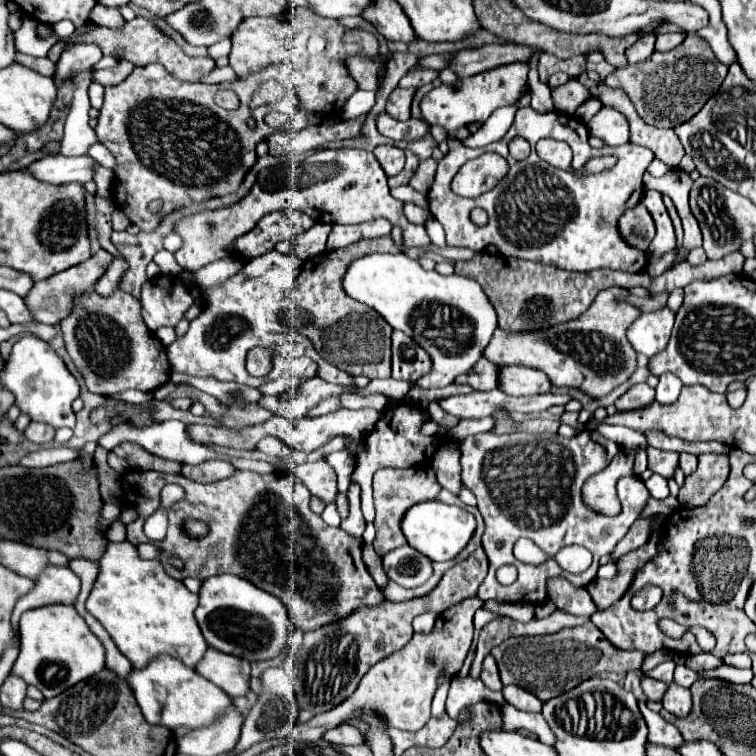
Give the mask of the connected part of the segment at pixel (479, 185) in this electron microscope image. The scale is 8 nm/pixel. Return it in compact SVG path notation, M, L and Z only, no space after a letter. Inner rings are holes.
M484 153L460 167L454 177L454 193L460 197L480 197L484 191L490 191L504 179L508 173L508 161L494 153Z

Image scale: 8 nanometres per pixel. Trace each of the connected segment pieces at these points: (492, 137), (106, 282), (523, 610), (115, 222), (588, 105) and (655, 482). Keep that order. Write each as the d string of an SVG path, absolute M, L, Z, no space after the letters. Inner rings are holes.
M516 101L514 105L508 105L508 107L498 107L498 109L482 123L482 127L464 141L464 145L468 145L468 147L484 147L484 145L488 145L488 143L500 141L500 139L508 133L510 125L512 125L512 121L514 121L516 109L518 109L518 101Z
M114 259L112 265L108 267L108 271L98 279L96 293L102 295L102 297L108 297L114 291L118 291L120 281L122 281L122 277L124 277L126 271L128 271L128 263L124 259Z
M486 601L484 609L496 613L496 615L512 617L514 621L530 621L530 619L534 619L534 607L532 607L532 605L526 605L526 603L500 605L500 603L496 603L496 601Z
M116 209L116 211L112 213L112 229L114 231L124 231L130 224L129 219L121 209Z
M594 97L592 99L588 99L586 103L582 103L578 109L576 109L576 113L574 113L574 117L576 119L580 119L582 123L588 123L598 111L602 109L602 103L600 101L596 101Z
M652 475L644 483L646 483L646 487L654 499L666 499L668 497L668 481L662 475Z

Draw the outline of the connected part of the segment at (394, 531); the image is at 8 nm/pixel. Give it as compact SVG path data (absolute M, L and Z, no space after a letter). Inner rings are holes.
M420 465L420 467L408 467L408 469L380 469L374 475L374 507L376 507L376 519L374 519L374 527L376 527L376 539L374 539L374 549L376 553L382 557L388 551L406 545L408 541L404 539L402 533L402 519L404 513L422 501L434 501L438 499L442 487L434 475L434 471L428 465Z

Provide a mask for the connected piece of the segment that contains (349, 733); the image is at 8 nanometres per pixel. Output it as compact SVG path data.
M348 723L340 725L338 729L326 731L324 739L330 743L344 743L344 745L362 745L364 743L362 733L354 725L348 725Z

